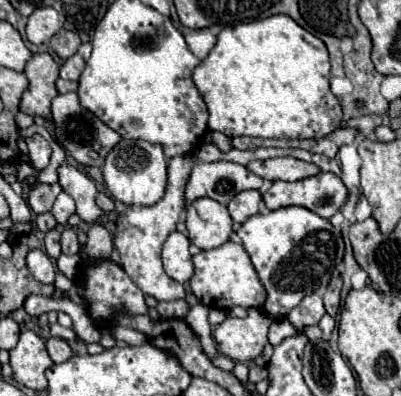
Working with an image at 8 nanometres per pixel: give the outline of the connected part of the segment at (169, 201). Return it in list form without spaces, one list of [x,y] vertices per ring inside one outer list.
[[[178,155],[168,161],[168,187],[164,197],[150,205],[134,205],[126,213],[122,213],[116,221],[116,235],[114,235],[114,247],[120,253],[120,267],[128,273],[128,277],[146,293],[152,295],[158,301],[176,301],[184,297],[182,283],[170,279],[162,267],[162,243],[176,229],[176,223],[184,211],[184,181],[188,181],[190,167],[196,163],[190,155]]]

